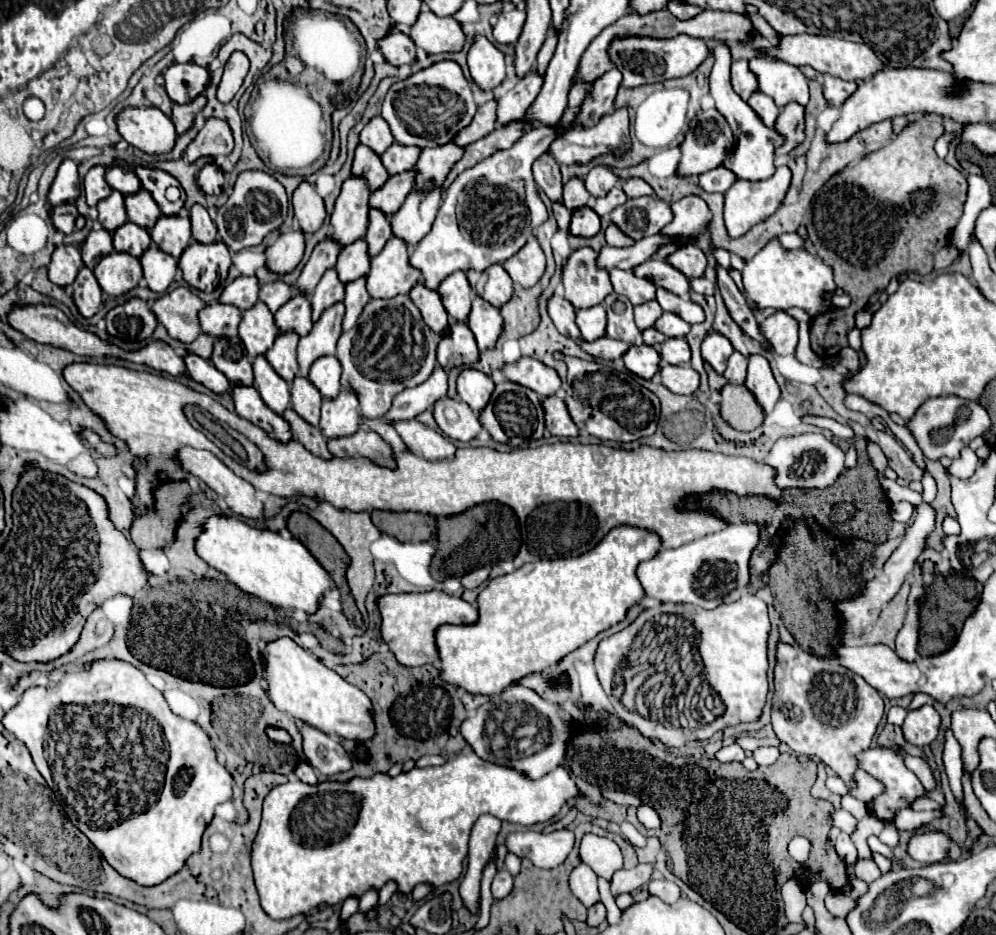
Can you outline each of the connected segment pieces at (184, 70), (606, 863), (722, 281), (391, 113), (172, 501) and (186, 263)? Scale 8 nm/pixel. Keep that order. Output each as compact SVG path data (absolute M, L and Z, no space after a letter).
M172 63L162 77L164 89L174 103L190 103L210 81L208 69L194 63Z
M586 833L580 843L580 857L596 875L604 877L606 881L610 881L614 871L622 869L622 851L608 837Z
M714 265L714 271L716 271L716 283L718 283L718 289L720 289L720 295L724 299L724 305L728 309L730 317L740 325L740 329L750 339L754 339L756 343L764 345L764 337L758 331L758 321L756 321L752 309L748 307L744 295L740 293L740 289L736 287L736 283L728 275L728 271L724 267L720 267L720 265Z
M448 59L420 69L404 81L392 83L382 101L382 117L388 121L394 139L402 145L418 145L420 149L448 143L472 121L474 113L476 101L470 83L460 65Z
M158 481L152 493L154 507L150 511L140 509L136 497L130 499L134 503L134 523L130 527L130 537L138 549L164 547L172 541L174 521L178 517L176 505L190 491L192 489L188 489L186 481Z
M194 241L188 245L178 261L178 267L184 273L184 279L200 291L214 291L220 281L226 279L228 269L230 269L230 251L226 243L216 241L216 243L198 243Z

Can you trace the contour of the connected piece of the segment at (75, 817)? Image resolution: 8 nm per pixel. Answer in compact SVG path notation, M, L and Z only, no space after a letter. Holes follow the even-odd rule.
M98 659L88 671L72 671L58 683L48 683L48 687L26 689L20 701L4 715L2 725L26 743L38 771L54 791L68 819L76 827L82 825L80 831L120 875L144 887L158 885L184 867L186 857L200 849L200 839L214 815L214 807L232 797L232 777L216 761L208 735L196 723L174 715L162 693L156 691L136 667L124 661ZM90 671L94 671L92 683ZM92 703L100 703L98 709L104 707L102 703L134 707L158 719L166 743L162 741L160 749L142 745L142 749L148 751L146 771L130 759L130 753L134 755L134 745L140 745L140 741L130 739L128 749L120 747L112 751L112 747L108 749L106 727L96 725L94 729L92 725L90 729L90 723L84 723L78 715L74 717L74 709L78 707L64 707ZM130 797L132 813L140 813L132 815L132 819L124 817L126 809L130 809ZM122 819L124 823L116 823Z

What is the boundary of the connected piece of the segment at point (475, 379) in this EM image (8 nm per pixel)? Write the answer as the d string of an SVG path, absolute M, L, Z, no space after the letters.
M462 369L458 375L458 397L470 405L474 413L480 413L494 391L494 381L476 369Z

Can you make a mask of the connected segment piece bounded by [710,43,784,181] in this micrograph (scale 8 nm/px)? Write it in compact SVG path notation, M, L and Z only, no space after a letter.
M718 45L714 49L714 69L710 73L710 95L716 101L716 109L726 117L726 121L732 127L734 139L736 139L736 147L732 149L728 161L724 161L722 165L728 167L730 171L736 173L738 179L748 179L748 181L760 181L760 179L768 179L774 175L774 151L784 143L784 137L774 129L774 127L764 127L764 123L760 123L760 115L756 115L756 111L752 111L752 107L742 101L730 85L730 51L728 45Z

